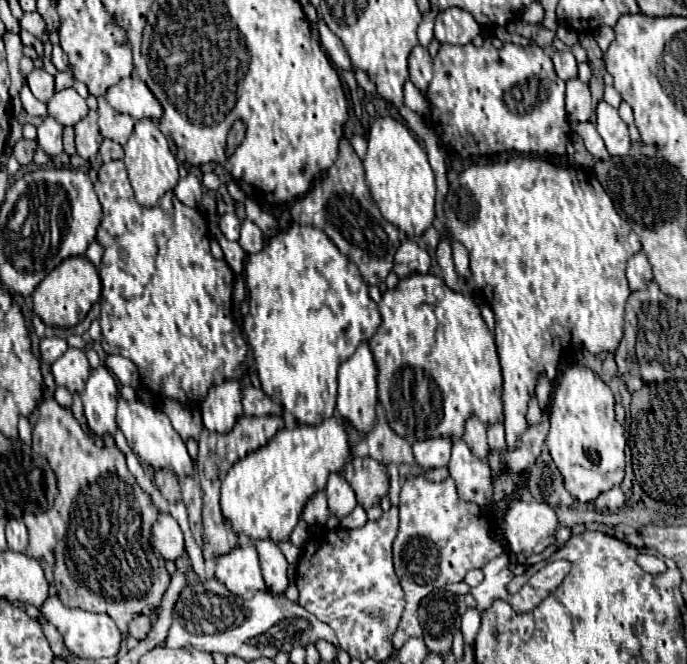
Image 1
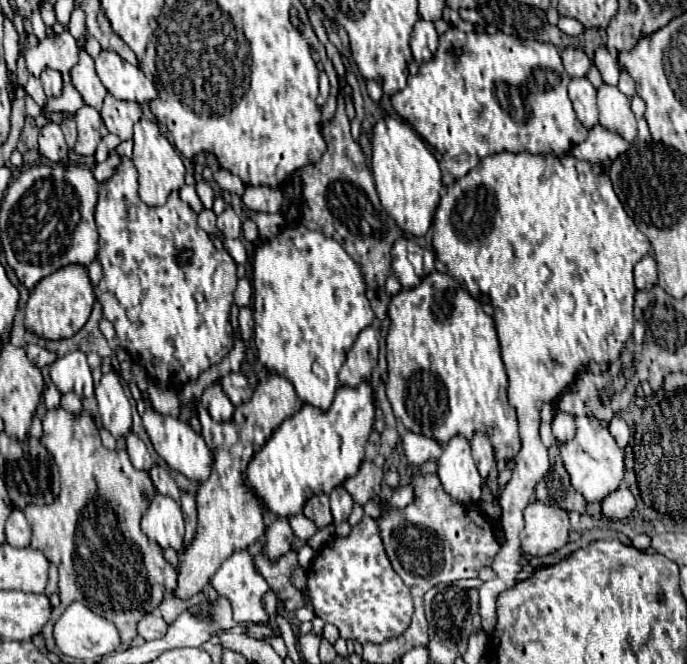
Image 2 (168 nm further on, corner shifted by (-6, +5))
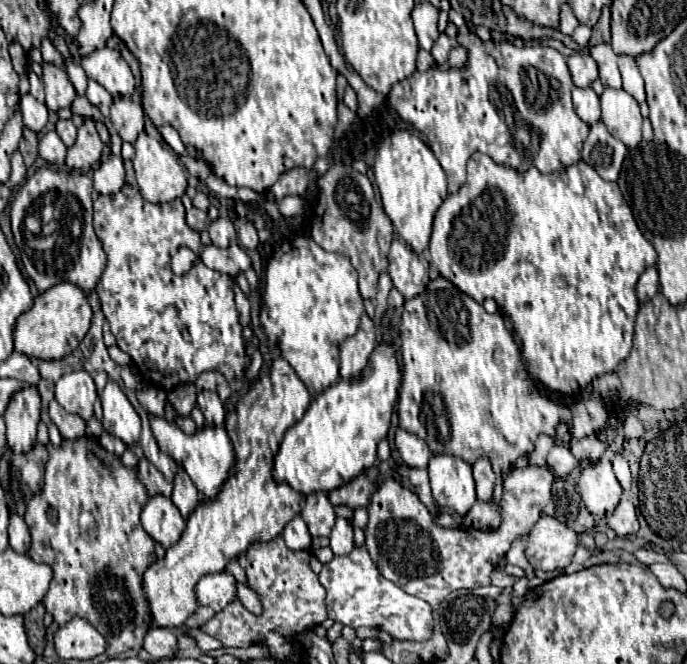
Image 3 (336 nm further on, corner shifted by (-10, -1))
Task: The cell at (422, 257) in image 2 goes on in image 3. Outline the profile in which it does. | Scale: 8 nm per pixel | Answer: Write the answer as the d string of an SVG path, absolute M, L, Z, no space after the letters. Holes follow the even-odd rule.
M394 239L388 253L388 275L394 287L406 297L412 299L425 291L430 279L428 272L412 249L402 241Z

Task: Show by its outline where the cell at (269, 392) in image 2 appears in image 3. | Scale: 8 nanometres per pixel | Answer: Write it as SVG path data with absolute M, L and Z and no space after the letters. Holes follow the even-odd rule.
M274 359L270 369L248 389L244 405L248 409L248 455L240 455L232 479L226 479L222 489L206 501L200 501L186 523L182 539L166 551L162 561L156 561L144 575L144 591L150 599L152 623L156 627L178 627L196 611L196 583L208 575L224 571L226 565L244 555L254 543L268 543L276 539L284 525L298 515L302 497L288 485L278 485L272 479L272 459L288 427L302 419L310 405L306 385L294 375L294 369L282 359Z

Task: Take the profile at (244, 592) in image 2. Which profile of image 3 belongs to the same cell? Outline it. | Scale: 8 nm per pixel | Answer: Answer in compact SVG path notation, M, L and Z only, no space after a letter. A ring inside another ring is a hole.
M222 571L214 575L206 575L198 583L198 603L210 605L212 609L220 611L232 601L236 601L236 579L232 573Z

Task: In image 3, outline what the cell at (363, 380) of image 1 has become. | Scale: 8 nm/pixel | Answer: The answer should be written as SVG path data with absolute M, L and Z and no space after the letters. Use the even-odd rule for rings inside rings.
M368 315L362 317L360 321L360 329L354 337L346 339L346 343L342 345L340 351L340 377L342 379L350 379L350 377L358 377L362 373L362 369L368 365L368 359L372 355L372 351L376 349L378 341L376 341L376 329L370 321Z

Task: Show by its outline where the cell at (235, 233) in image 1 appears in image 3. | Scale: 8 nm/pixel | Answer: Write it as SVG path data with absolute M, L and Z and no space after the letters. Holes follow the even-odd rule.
M228 217L216 219L216 221L210 225L208 233L210 233L210 239L212 239L212 243L214 243L216 247L230 247L230 245L238 243L238 231L236 231L234 223L232 223Z

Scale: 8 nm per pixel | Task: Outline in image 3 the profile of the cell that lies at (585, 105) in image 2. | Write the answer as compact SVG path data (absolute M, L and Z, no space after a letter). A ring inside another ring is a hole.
M574 87L572 101L574 101L574 109L582 121L586 121L588 125L594 125L600 121L600 99L592 87L586 87L586 89Z

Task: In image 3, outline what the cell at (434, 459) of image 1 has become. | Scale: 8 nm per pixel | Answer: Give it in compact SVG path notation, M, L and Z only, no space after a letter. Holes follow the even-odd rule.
M404 429L396 431L396 447L400 451L402 461L408 467L424 469L424 467L428 467L428 461L432 459L432 451L428 449L428 445Z

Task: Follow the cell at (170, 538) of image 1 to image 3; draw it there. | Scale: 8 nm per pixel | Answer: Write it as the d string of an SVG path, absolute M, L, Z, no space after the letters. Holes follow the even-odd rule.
M154 495L140 515L144 531L166 549L178 543L186 529L186 519L180 515L178 507L174 507L172 499L162 499L162 495Z

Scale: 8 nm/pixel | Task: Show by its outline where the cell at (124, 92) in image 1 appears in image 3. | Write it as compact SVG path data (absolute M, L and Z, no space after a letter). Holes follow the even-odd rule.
M98 49L82 59L82 67L88 77L96 79L112 95L134 95L138 89L136 77L128 63L116 49Z

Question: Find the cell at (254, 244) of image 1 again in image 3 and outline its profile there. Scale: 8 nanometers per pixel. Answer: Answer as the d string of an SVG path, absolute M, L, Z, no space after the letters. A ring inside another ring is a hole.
M244 223L238 231L238 237L240 237L240 243L246 247L246 249L256 249L260 245L258 241L258 233L256 233L256 227L252 223Z

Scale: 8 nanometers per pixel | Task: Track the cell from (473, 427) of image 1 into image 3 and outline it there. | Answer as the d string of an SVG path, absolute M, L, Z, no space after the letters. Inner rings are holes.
M480 457L474 463L474 481L476 481L476 493L478 493L478 501L490 501L492 499L492 491L494 491L494 471L490 465L490 459Z

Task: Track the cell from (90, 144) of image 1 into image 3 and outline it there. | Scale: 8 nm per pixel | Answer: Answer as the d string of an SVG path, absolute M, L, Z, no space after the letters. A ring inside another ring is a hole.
M84 119L84 125L78 129L78 139L74 147L68 149L66 165L72 169L90 169L102 153L104 143L98 137L96 125L92 119Z

